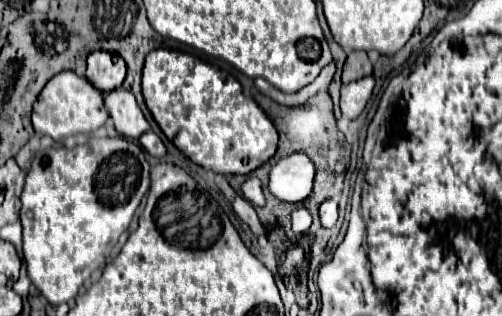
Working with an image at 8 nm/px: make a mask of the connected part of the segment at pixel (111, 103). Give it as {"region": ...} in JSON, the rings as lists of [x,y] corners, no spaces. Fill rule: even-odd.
{"region":[[[113,89],[105,95],[105,107],[115,121],[115,129],[129,139],[139,139],[151,127],[129,89]]]}

